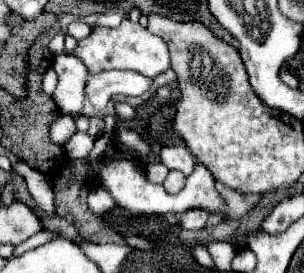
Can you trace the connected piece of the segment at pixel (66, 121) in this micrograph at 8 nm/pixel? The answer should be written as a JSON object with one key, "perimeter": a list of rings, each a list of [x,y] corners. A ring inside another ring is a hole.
{"perimeter":[[[59,115],[53,123],[51,123],[51,139],[59,145],[65,145],[73,133],[75,133],[75,121],[69,115]]]}

